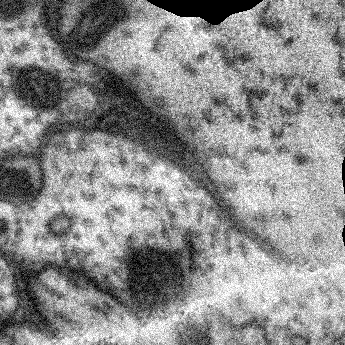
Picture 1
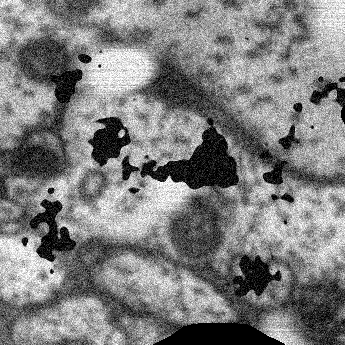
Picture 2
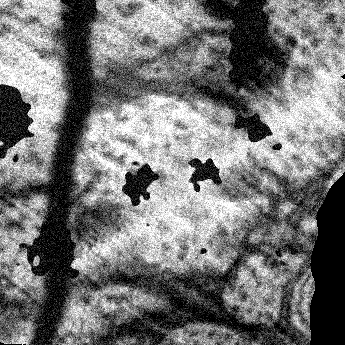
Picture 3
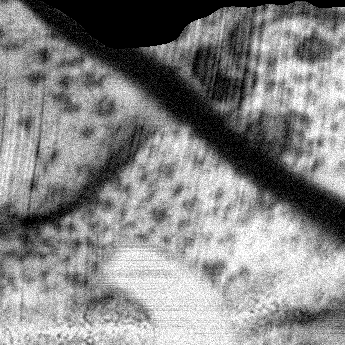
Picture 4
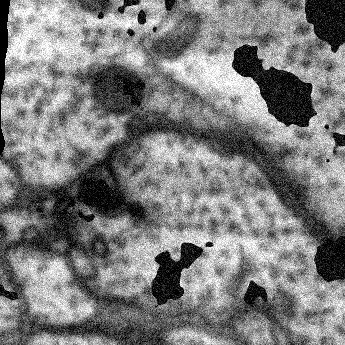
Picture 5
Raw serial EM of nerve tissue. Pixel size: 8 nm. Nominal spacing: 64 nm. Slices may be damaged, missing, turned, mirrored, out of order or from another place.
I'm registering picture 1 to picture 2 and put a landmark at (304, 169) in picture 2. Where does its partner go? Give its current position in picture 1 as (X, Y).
(279, 246)

